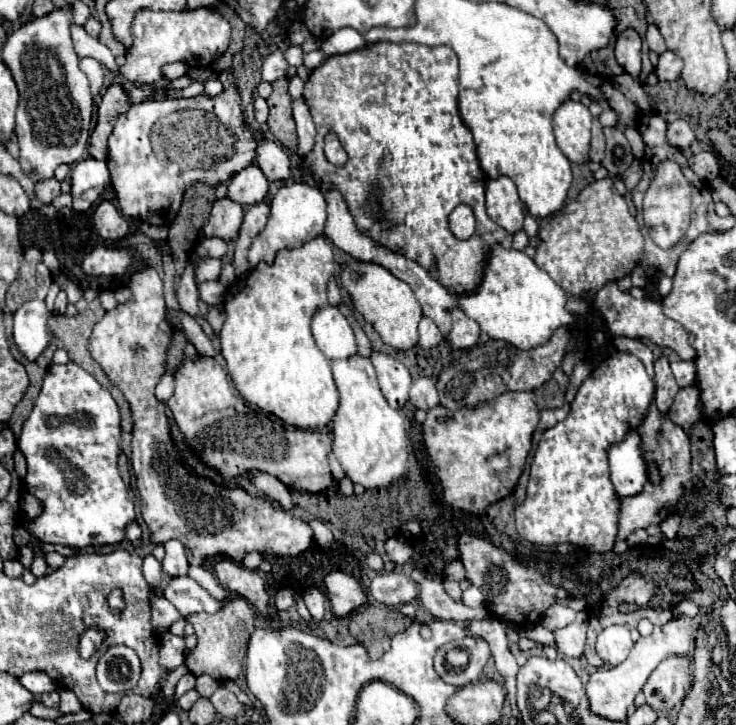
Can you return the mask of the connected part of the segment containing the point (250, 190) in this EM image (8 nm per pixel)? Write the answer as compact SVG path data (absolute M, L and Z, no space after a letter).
M247 166L243 168L231 182L229 186L229 192L227 196L243 206L247 204L257 204L261 202L265 196L267 196L267 188L269 188L269 182L265 178L265 174L255 166Z

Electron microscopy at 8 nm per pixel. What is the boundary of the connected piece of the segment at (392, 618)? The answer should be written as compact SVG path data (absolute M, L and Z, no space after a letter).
M367 606L349 616L349 632L357 638L371 654L383 654L389 650L389 642L401 630L411 626L411 618L399 610L383 606Z

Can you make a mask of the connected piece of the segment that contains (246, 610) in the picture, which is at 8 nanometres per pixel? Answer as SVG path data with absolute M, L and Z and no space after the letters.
M237 596L233 598L231 604L227 604L215 614L201 612L201 614L191 614L187 618L191 618L195 626L195 634L197 634L197 646L185 658L189 672L193 672L195 676L207 674L215 678L217 682L235 680L243 666L243 658L247 652L247 644L249 644L249 634L253 634L255 630L255 612L251 610L251 606L243 598Z

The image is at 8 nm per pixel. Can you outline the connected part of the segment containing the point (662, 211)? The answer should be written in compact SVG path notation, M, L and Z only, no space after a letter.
M673 160L659 162L655 178L649 190L645 192L645 226L653 242L661 248L675 246L687 232L689 218L691 218L691 186L683 176L681 166L677 166L677 162Z

